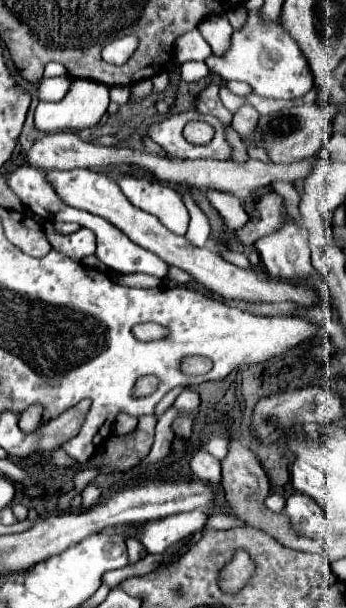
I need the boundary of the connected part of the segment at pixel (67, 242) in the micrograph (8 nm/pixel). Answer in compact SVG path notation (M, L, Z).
M52 221L44 223L44 231L46 237L50 241L50 245L60 251L62 255L70 257L72 261L82 261L90 255L94 255L96 251L96 243L94 243L94 233L90 229L78 229L76 233L70 235L62 235L54 229Z

